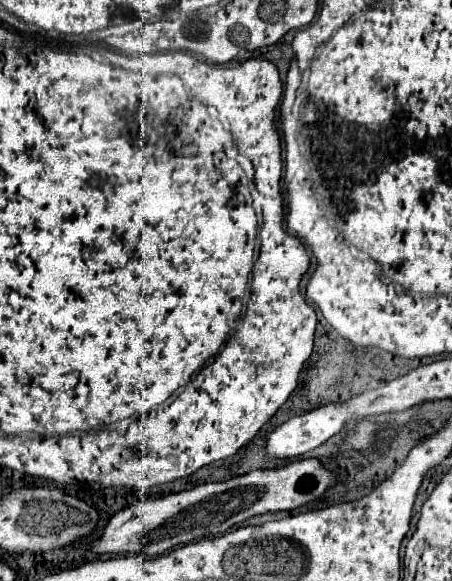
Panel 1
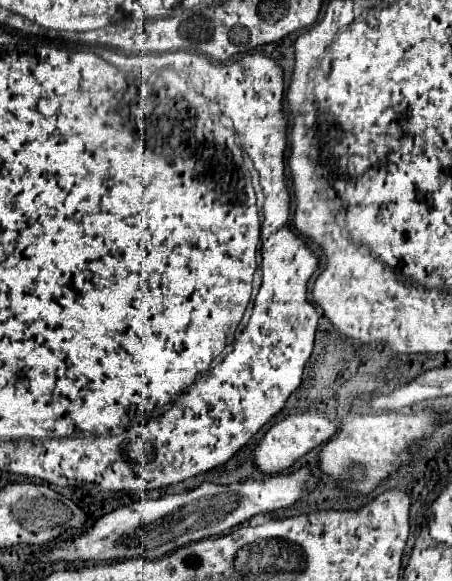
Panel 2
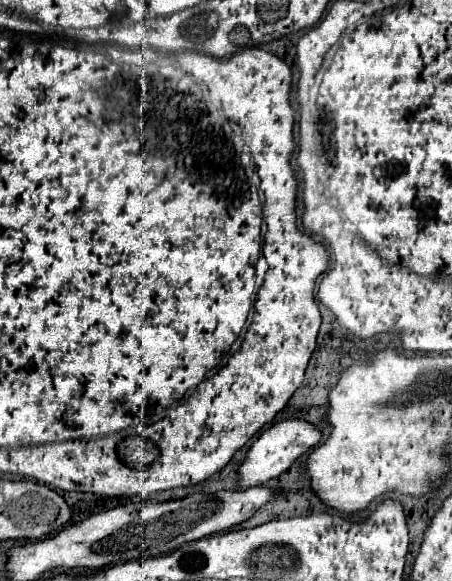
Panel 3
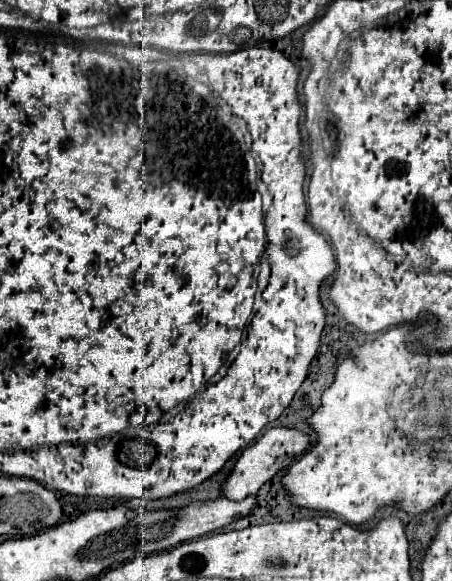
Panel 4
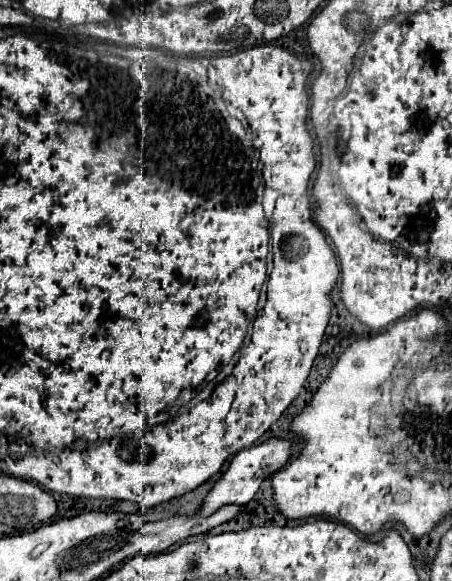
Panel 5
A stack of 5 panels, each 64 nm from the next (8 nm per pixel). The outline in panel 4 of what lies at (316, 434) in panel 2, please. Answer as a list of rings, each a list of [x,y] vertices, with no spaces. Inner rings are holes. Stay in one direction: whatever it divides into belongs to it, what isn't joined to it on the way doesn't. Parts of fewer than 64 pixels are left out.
[[[270,428],[264,432],[264,436],[248,446],[236,460],[232,472],[222,484],[222,496],[228,500],[244,500],[250,494],[256,494],[258,488],[274,478],[280,470],[284,470],[298,454],[302,454],[308,448],[308,438],[292,428]]]

